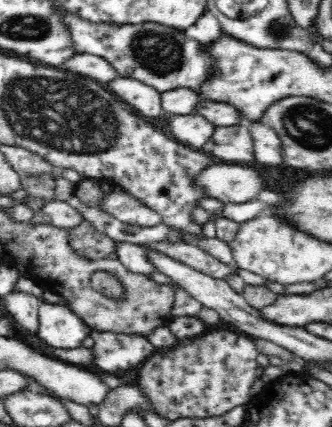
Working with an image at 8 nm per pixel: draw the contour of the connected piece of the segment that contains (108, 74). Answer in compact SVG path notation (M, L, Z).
M75 53L73 58L65 60L61 68L91 76L91 78L95 78L99 82L111 82L119 77L117 76L117 70L113 68L110 62L107 62L107 59L85 53Z

